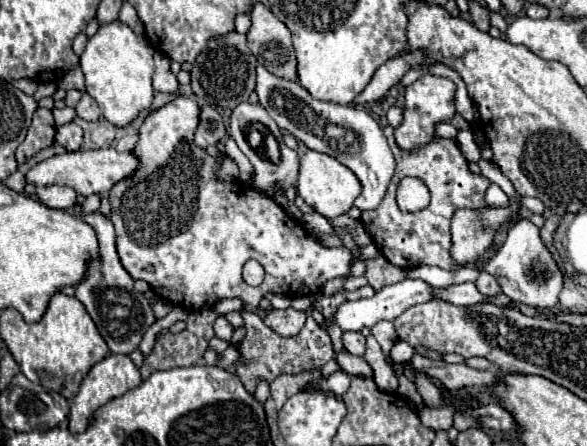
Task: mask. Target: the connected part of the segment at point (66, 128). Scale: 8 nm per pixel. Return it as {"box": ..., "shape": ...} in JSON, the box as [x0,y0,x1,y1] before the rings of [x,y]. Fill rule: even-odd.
{"box":[56,122,82,152],"shape":[[[68,122],[58,128],[56,132],[56,142],[64,146],[68,152],[76,152],[82,146],[82,128],[74,122]]]}

